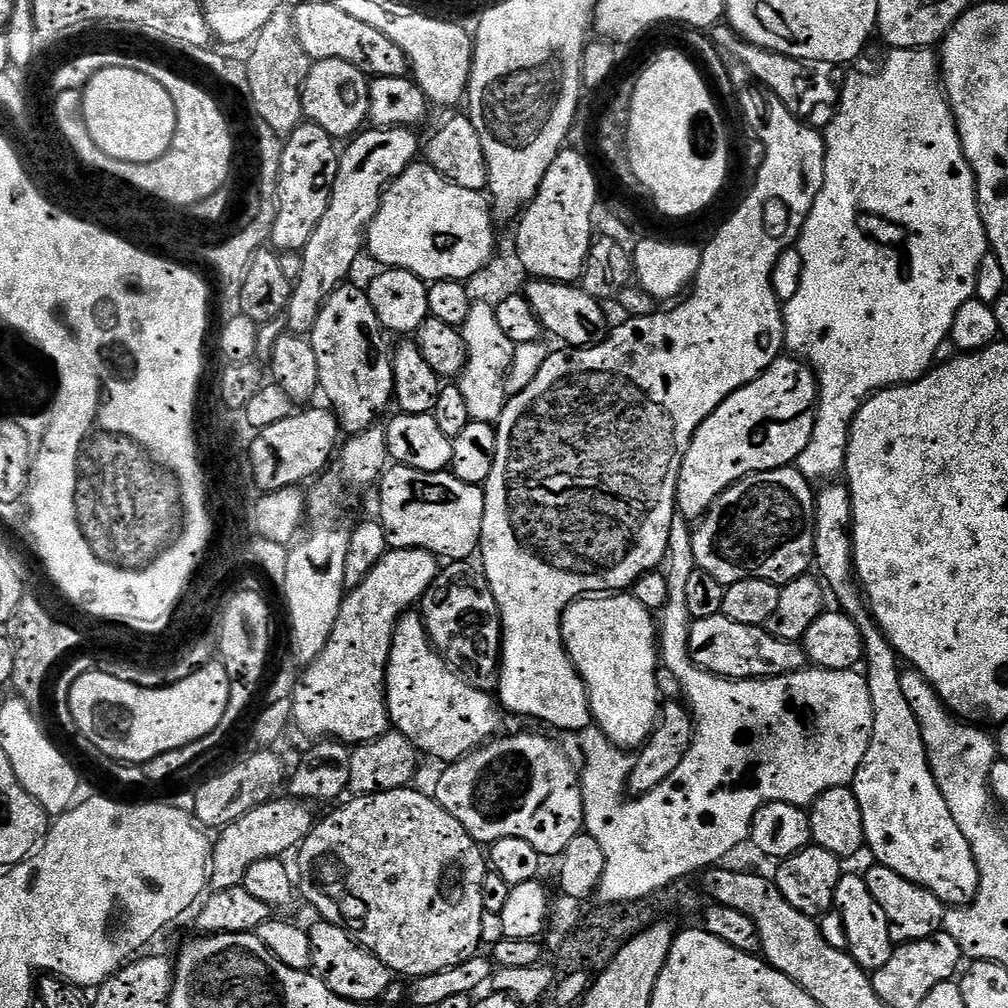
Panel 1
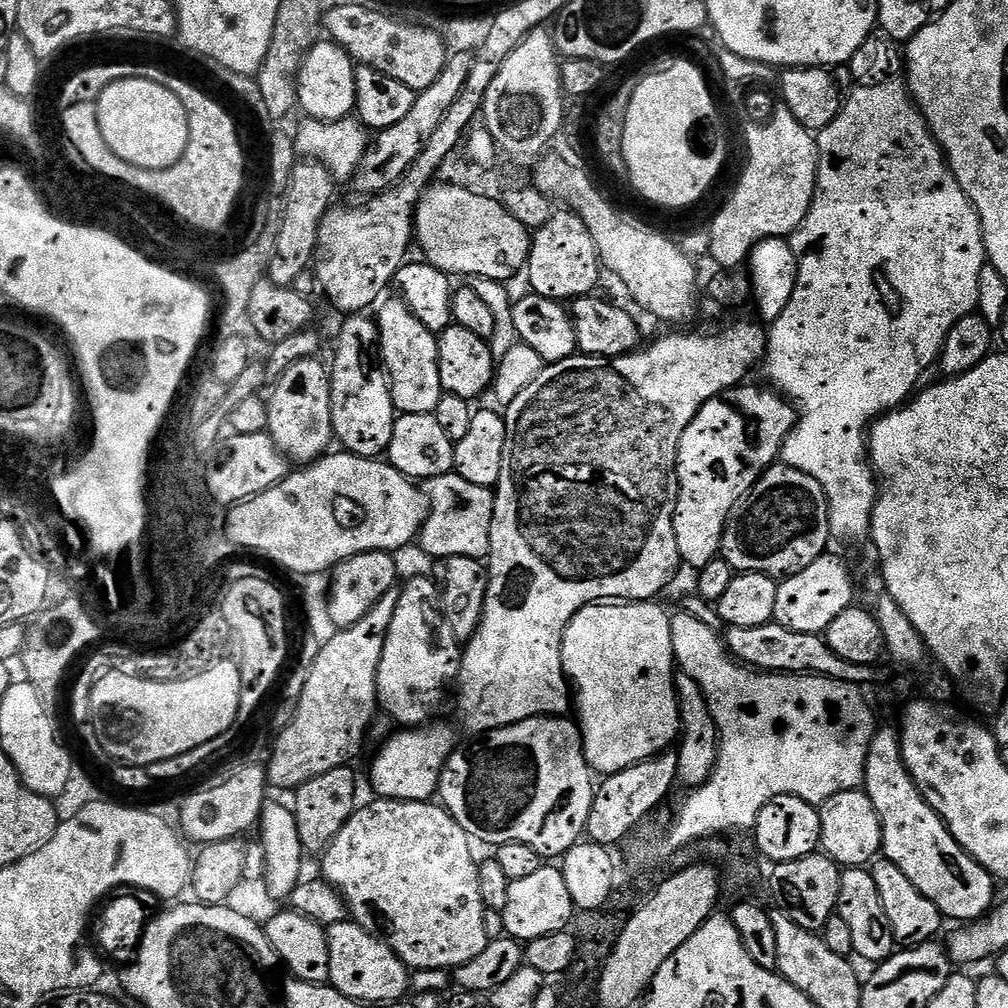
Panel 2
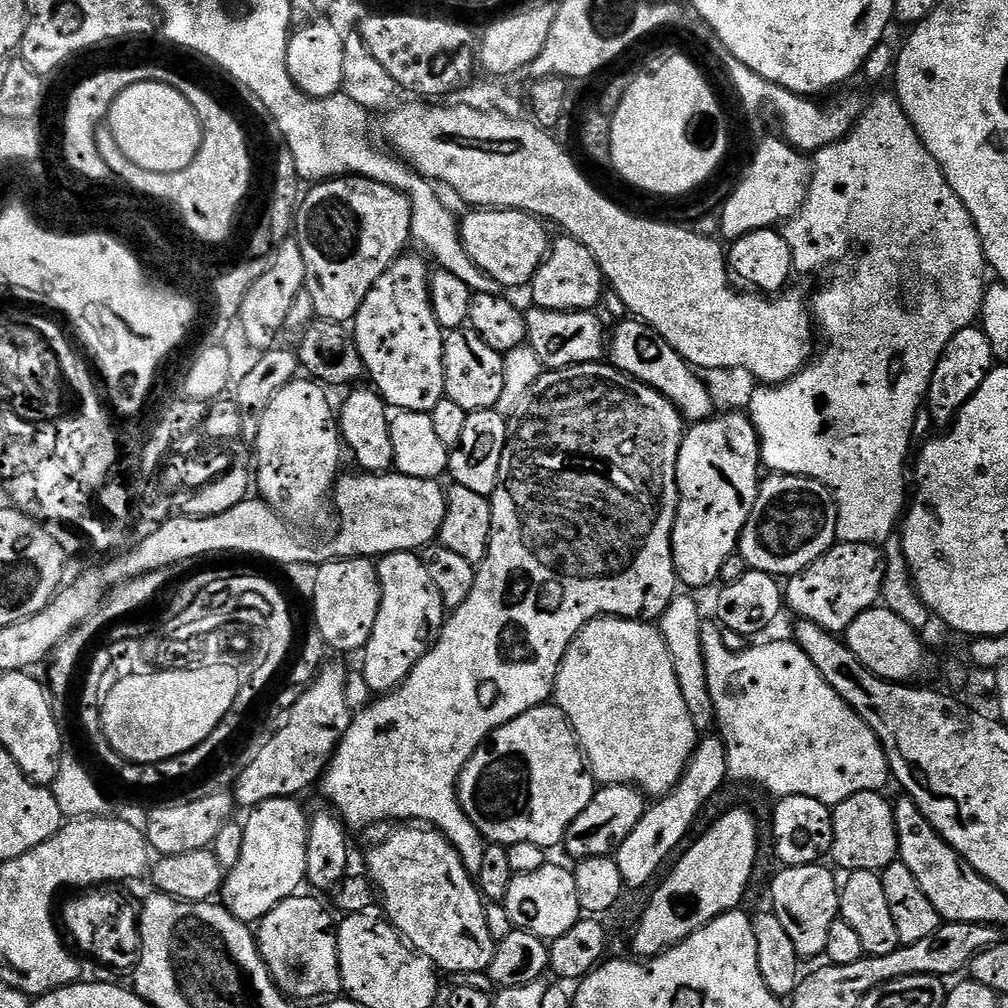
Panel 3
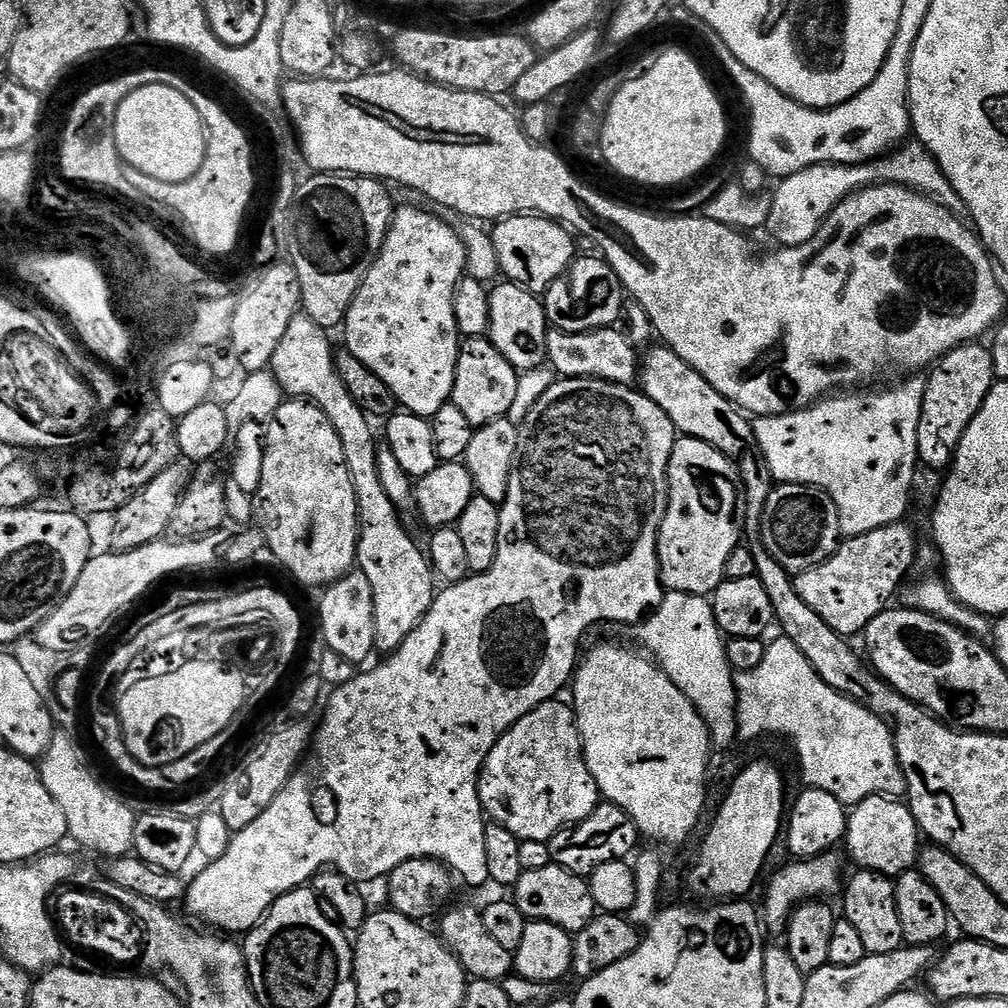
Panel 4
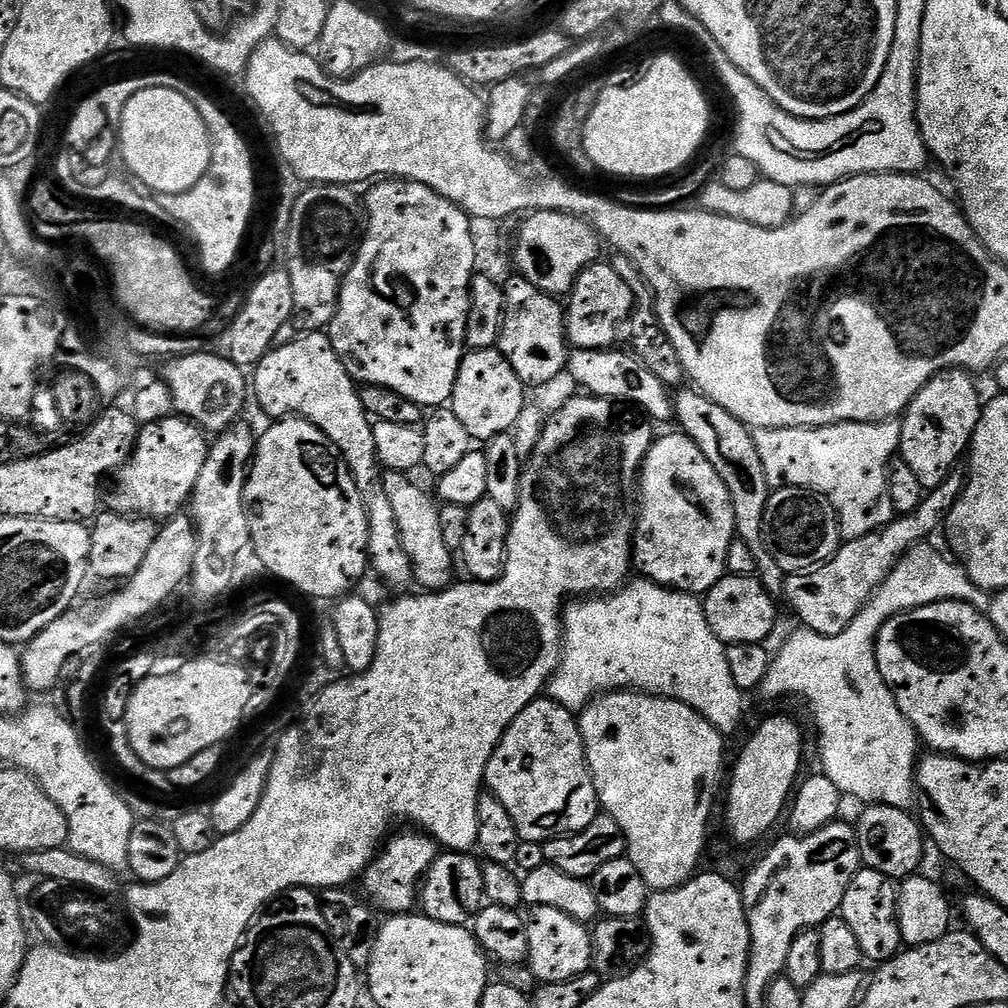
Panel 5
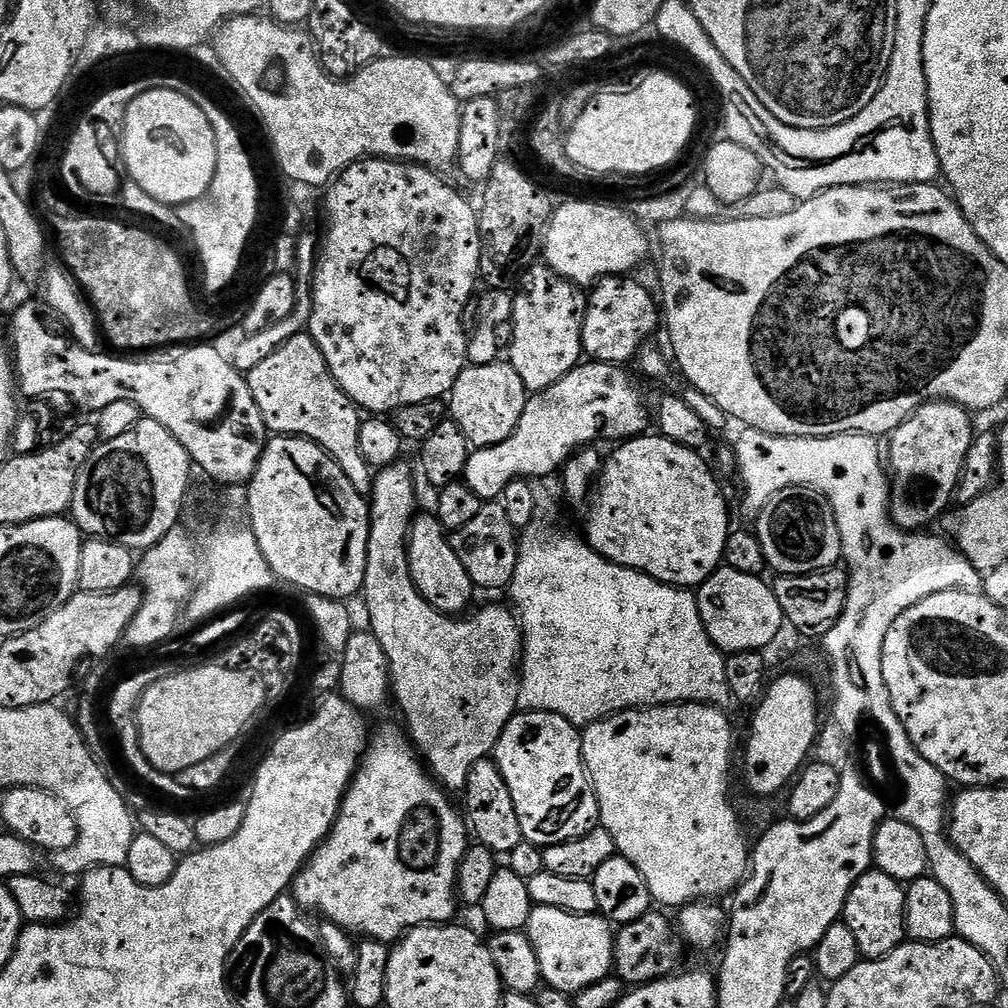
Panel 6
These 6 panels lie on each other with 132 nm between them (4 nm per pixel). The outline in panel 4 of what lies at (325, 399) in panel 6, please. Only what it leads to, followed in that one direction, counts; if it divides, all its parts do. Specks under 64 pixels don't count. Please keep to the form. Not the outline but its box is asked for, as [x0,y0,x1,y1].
[270,314,438,654]

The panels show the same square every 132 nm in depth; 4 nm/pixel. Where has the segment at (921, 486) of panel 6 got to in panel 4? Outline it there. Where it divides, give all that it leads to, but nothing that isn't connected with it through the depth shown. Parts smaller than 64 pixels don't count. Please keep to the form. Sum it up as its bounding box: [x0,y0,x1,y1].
[916,342,997,469]

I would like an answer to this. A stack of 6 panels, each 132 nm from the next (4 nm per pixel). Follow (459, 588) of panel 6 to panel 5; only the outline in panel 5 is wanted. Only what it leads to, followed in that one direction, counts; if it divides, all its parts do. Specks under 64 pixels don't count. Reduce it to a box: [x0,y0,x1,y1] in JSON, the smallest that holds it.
[384,472,454,594]

